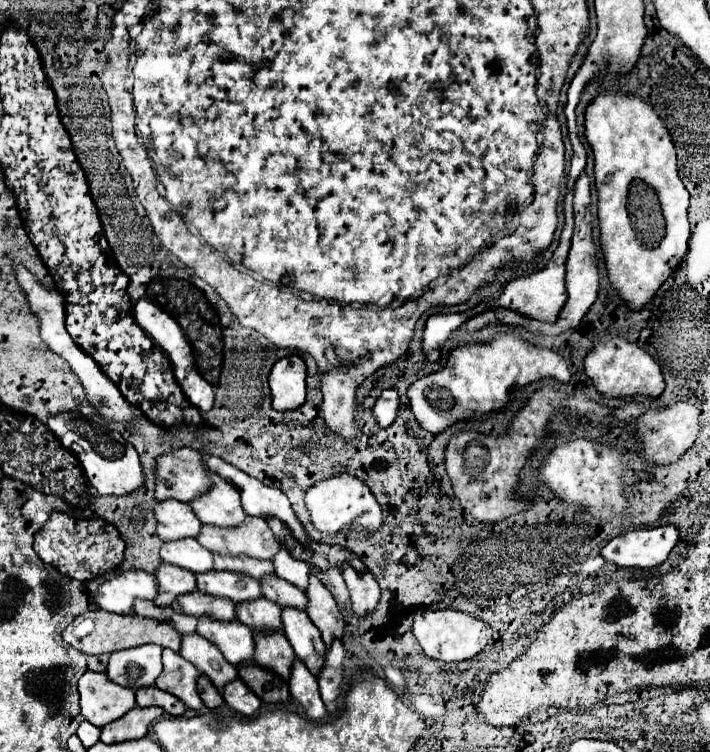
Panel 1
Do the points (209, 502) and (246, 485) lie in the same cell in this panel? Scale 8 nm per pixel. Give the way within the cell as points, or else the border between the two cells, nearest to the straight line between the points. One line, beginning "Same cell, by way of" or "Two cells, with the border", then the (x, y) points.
Two cells, with the border (212, 473), (216, 473), (237, 488), (246, 515)

